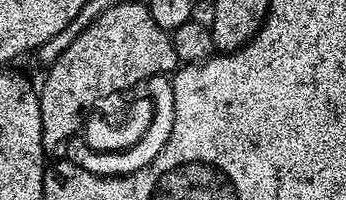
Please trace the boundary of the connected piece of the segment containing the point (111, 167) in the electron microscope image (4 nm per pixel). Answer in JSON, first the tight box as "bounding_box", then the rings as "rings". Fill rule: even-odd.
{"bounding_box":[64,75,175,178],"rings":[[[154,75],[150,80],[150,93],[153,105],[153,115],[150,125],[146,132],[138,139],[137,143],[125,150],[118,152],[98,152],[88,147],[88,143],[84,141],[83,136],[74,136],[64,145],[65,162],[76,165],[81,171],[92,173],[102,178],[110,178],[112,176],[127,175],[142,169],[146,165],[151,164],[156,159],[164,145],[168,143],[171,137],[173,122],[175,121],[175,97],[172,94],[173,80],[167,75]]]}

